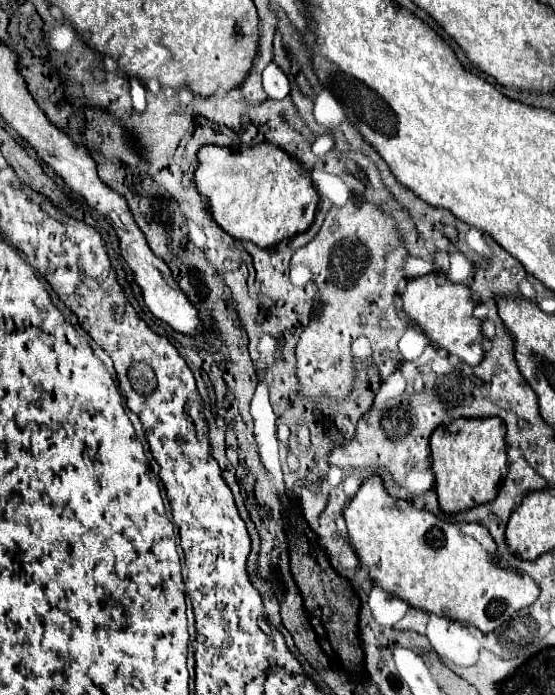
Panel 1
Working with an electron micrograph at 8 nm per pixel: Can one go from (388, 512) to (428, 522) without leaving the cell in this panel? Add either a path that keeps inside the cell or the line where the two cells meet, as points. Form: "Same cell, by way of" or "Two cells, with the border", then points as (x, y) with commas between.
Same cell, by way of (427, 524)

